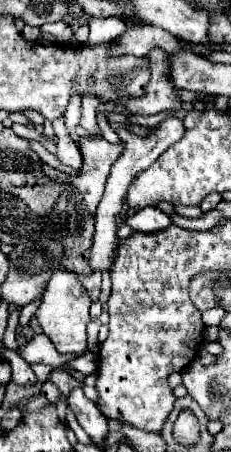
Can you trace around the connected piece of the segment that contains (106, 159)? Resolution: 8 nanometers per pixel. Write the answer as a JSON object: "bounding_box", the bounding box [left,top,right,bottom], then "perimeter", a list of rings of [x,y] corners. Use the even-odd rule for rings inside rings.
{"bounding_box":[43,138,123,212],"perimeter":[[[83,138],[81,140],[81,152],[83,152],[81,176],[63,174],[47,164],[43,164],[43,170],[49,178],[67,178],[83,194],[91,212],[95,212],[97,202],[101,200],[101,194],[105,188],[109,170],[113,162],[119,158],[121,150],[123,150],[123,144],[109,144],[105,138]]]}

